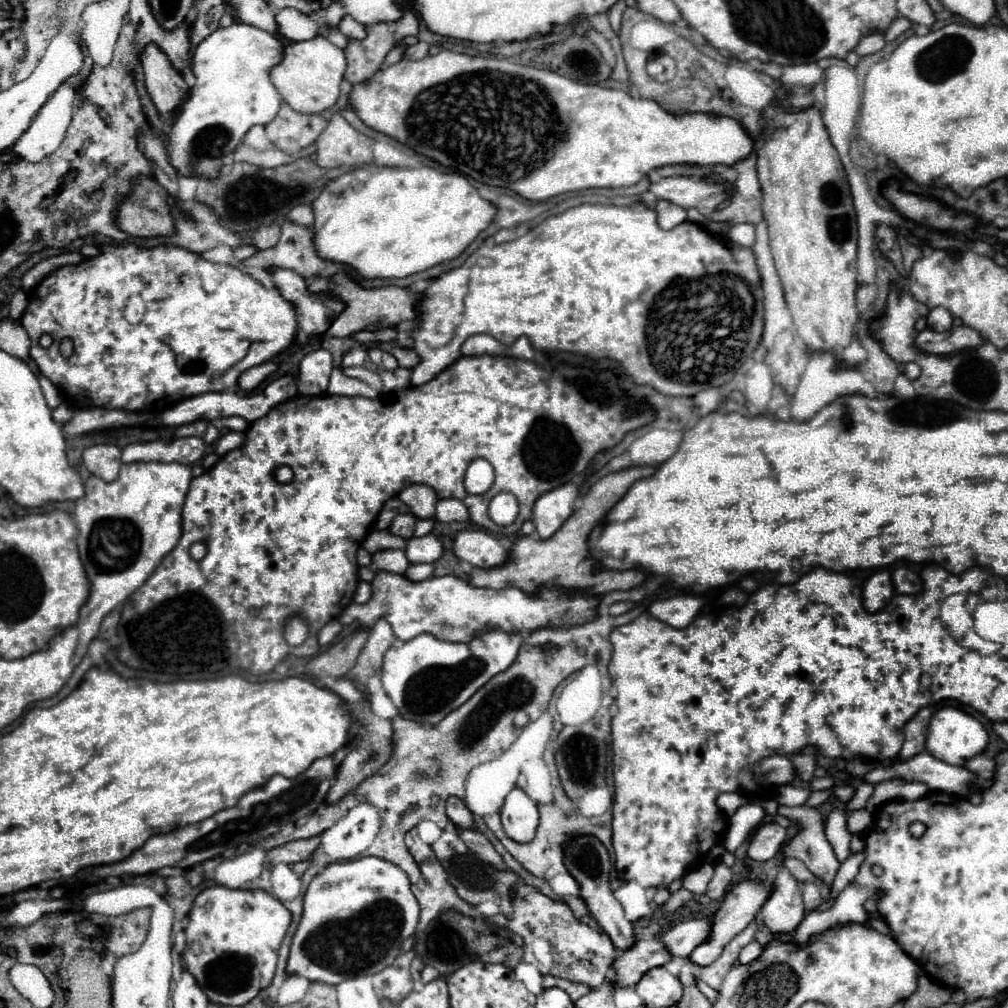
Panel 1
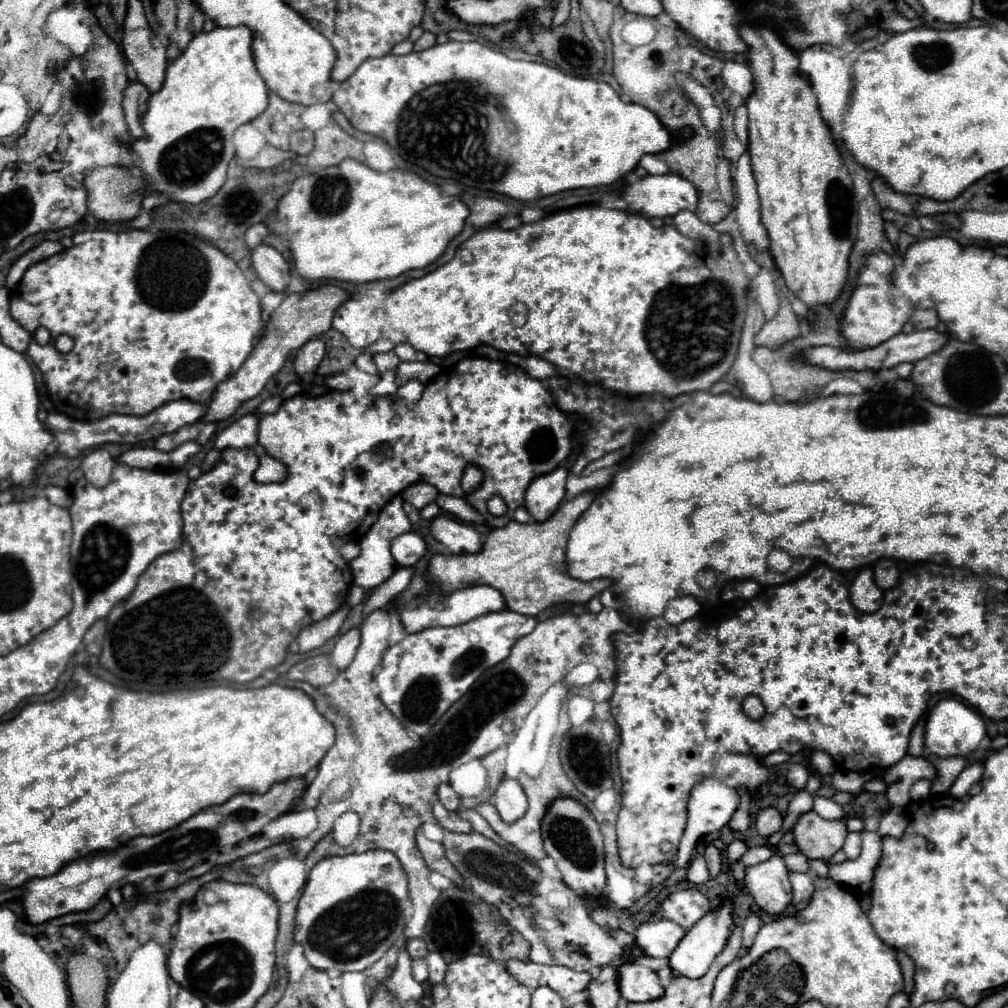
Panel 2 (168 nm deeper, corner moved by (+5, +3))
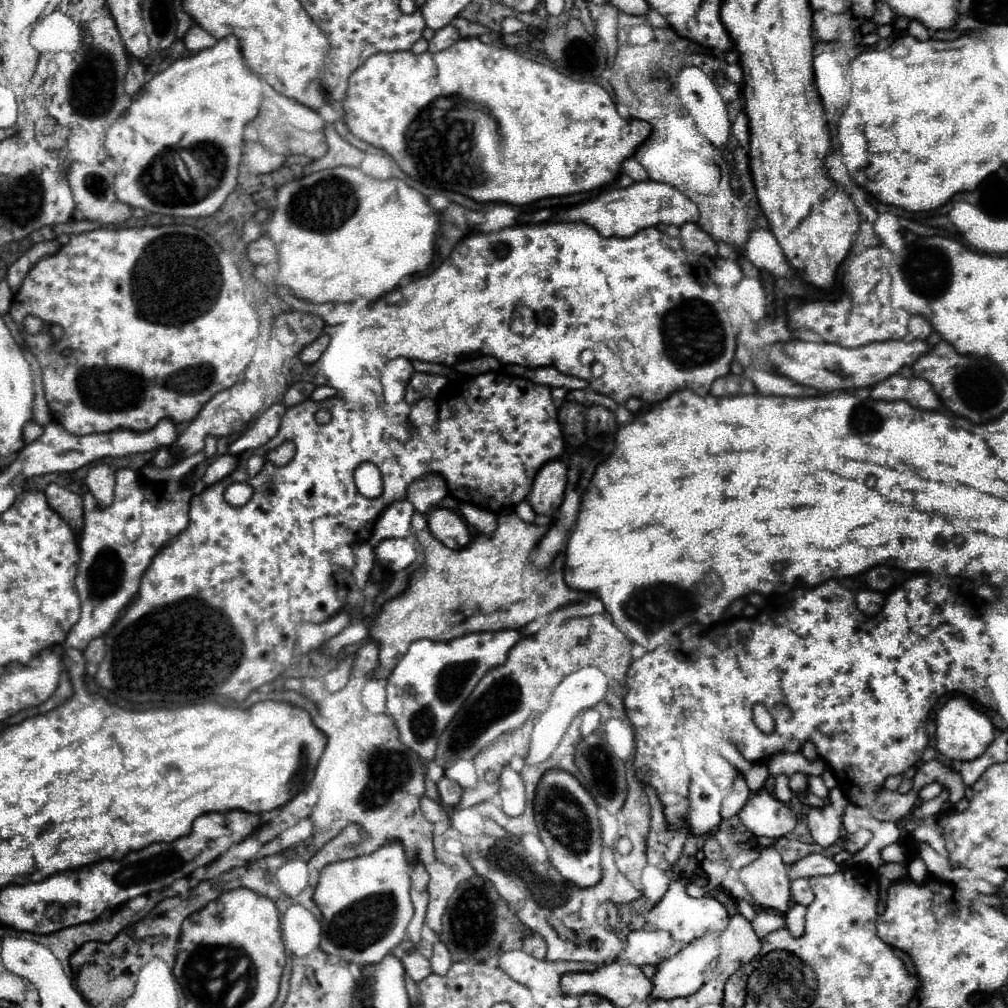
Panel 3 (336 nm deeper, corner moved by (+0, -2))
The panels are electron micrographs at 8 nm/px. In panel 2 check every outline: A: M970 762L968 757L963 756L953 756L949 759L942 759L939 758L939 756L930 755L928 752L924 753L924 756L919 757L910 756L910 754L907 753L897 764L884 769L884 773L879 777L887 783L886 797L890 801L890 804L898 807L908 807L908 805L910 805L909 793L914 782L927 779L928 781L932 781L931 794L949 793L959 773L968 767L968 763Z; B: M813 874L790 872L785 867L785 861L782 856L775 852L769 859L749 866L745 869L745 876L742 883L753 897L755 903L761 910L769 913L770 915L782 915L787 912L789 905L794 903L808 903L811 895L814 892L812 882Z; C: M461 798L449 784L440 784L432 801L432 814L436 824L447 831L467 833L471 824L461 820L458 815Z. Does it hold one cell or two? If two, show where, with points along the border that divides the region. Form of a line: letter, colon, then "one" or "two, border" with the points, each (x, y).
A: two, border (923, 757), (934, 768), (935, 772), (932, 780)
B: two, border (790, 872), (788, 879), (791, 885), (793, 903)
C: two, border (434, 798), (446, 809), (457, 811)

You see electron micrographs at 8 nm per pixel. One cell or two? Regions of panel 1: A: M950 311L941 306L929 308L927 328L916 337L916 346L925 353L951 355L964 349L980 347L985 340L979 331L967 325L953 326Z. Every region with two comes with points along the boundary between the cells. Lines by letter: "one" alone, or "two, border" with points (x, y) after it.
A: two, border (927, 328), (933, 328), (938, 331), (953, 328)

